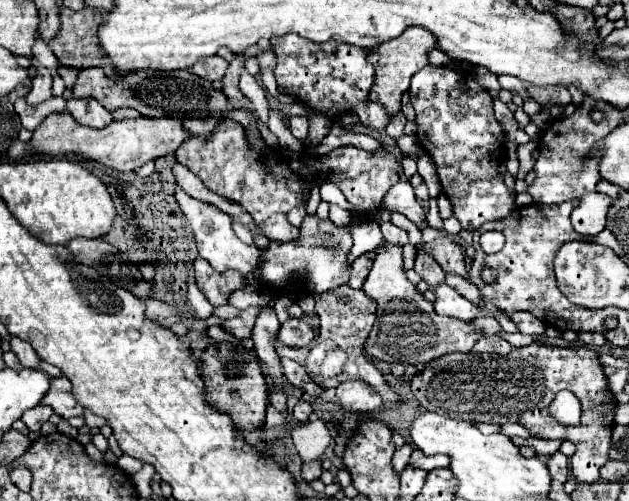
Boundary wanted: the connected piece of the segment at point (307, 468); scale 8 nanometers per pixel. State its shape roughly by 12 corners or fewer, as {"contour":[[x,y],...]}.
{"contour":[[318,460],[302,466],[306,482],[320,478],[322,466]]}

